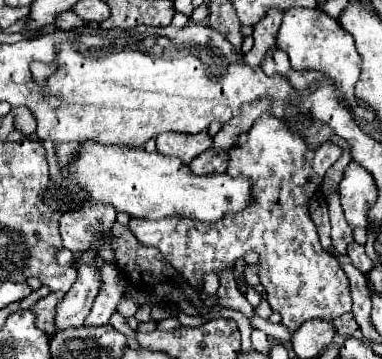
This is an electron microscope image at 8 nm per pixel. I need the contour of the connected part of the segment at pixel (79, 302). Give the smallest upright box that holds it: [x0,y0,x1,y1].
[47,265,101,337]

